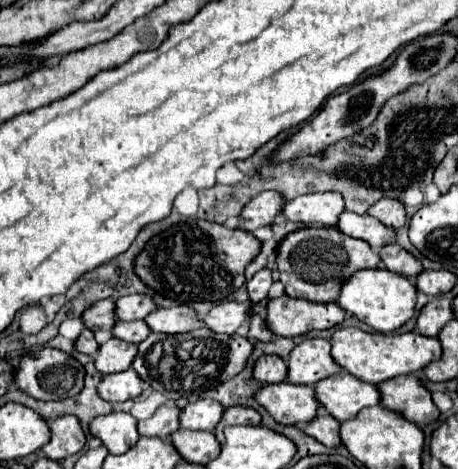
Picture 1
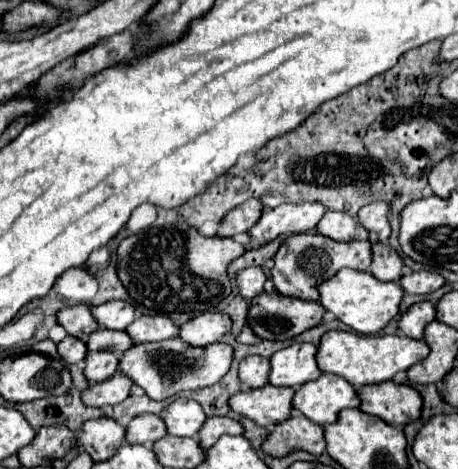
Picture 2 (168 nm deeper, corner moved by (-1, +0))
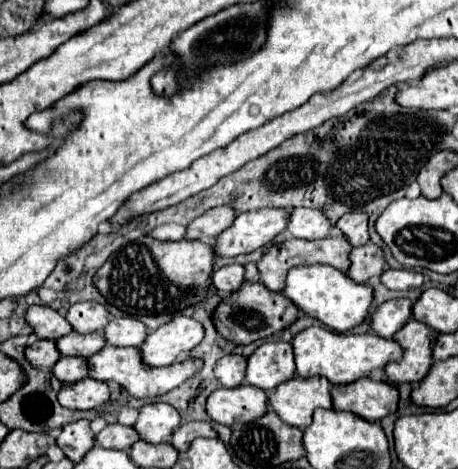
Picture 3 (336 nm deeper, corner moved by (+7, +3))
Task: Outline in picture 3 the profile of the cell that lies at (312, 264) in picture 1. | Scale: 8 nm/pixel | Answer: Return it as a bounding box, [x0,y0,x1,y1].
[258,236,352,292]

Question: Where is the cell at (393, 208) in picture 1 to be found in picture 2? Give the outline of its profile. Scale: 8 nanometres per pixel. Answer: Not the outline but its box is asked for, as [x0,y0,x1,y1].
[358,203,390,241]

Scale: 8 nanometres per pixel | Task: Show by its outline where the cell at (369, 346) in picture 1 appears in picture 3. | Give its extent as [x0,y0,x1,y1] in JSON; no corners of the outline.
[294,326,402,384]

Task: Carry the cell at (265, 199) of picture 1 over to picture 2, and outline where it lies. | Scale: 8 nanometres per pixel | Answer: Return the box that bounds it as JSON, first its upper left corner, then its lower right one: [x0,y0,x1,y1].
[216,199,262,237]

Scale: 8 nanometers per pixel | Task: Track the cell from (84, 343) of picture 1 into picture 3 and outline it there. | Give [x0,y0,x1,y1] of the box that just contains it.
[26,340,60,370]

